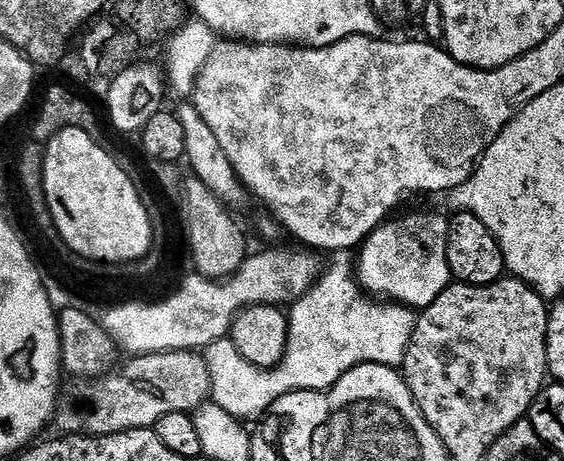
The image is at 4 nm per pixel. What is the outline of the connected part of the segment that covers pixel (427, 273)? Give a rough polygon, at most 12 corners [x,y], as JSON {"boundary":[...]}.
{"boundary":[[449,219],[374,229],[356,276],[367,293],[421,310],[452,283]]}

